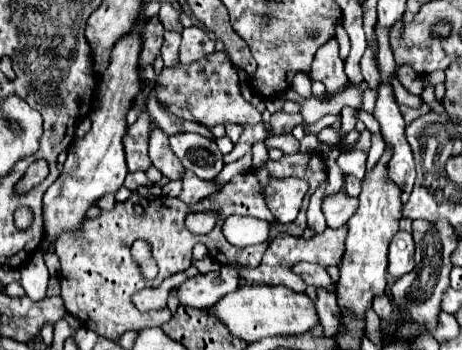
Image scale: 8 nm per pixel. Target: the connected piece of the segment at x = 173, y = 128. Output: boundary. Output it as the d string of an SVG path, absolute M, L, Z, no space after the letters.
M150 93L150 97L148 97L148 113L152 115L152 119L154 119L168 135L194 131L194 133L200 133L200 135L210 137L212 141L216 141L216 137L212 135L212 131L210 131L208 127L198 125L196 121L184 121L184 119L178 119L178 117L174 117L174 115L170 115L168 109L160 107L160 103L154 99L154 93Z

